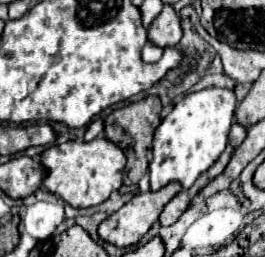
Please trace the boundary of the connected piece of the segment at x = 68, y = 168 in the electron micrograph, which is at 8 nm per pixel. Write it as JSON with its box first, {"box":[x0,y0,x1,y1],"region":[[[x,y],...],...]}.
{"box":[42,136,124,208],"region":[[[98,136],[92,142],[70,140],[64,144],[54,144],[42,152],[42,166],[48,172],[48,178],[44,178],[44,186],[52,194],[68,202],[72,208],[96,206],[104,202],[112,190],[118,190],[122,186],[124,164],[124,152],[104,136]]]}

